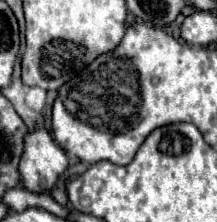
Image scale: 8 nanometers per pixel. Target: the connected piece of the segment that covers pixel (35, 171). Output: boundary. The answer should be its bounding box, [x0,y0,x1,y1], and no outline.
[20,124,68,192]

